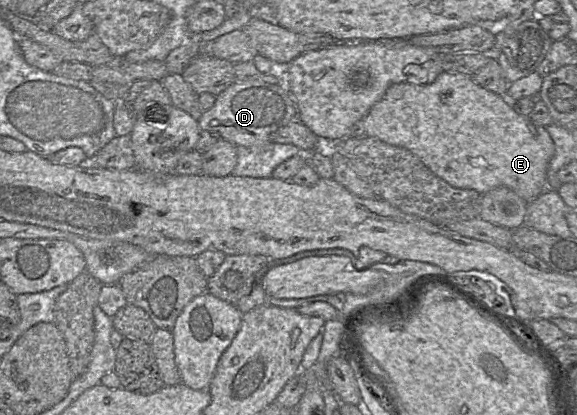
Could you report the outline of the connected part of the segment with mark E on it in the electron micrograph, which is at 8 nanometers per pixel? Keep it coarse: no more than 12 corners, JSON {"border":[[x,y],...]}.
{"border":[[448,71],[391,85],[357,135],[453,187],[546,190],[555,145]]}

